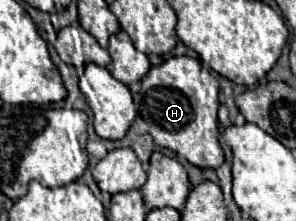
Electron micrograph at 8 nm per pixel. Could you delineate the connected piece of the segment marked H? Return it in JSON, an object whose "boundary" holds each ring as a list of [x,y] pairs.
{"boundary":[[[169,57],[141,79],[143,103],[141,117],[149,125],[149,135],[161,147],[185,157],[191,165],[201,169],[217,169],[223,165],[223,149],[219,145],[217,107],[219,83],[217,79],[193,57]]]}

